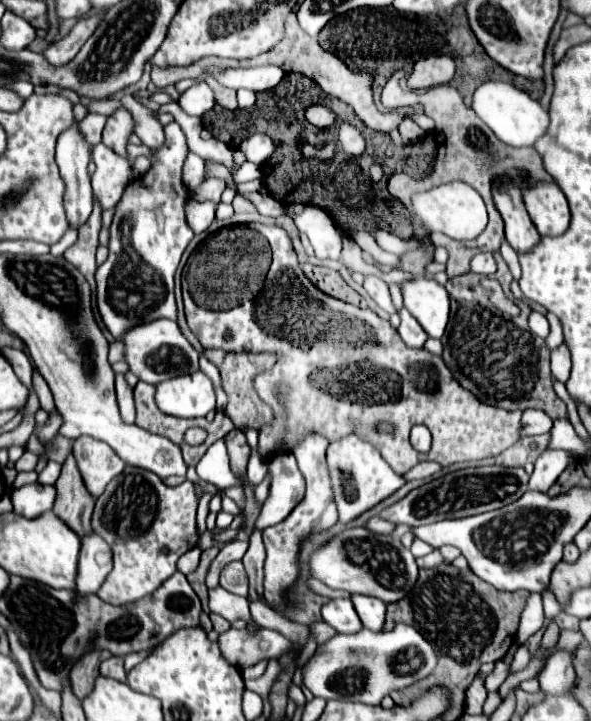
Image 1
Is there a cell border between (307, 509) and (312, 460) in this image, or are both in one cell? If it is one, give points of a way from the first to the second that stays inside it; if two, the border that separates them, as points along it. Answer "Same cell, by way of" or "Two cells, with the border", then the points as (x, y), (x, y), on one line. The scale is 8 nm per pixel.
Same cell, by way of (318, 486)

